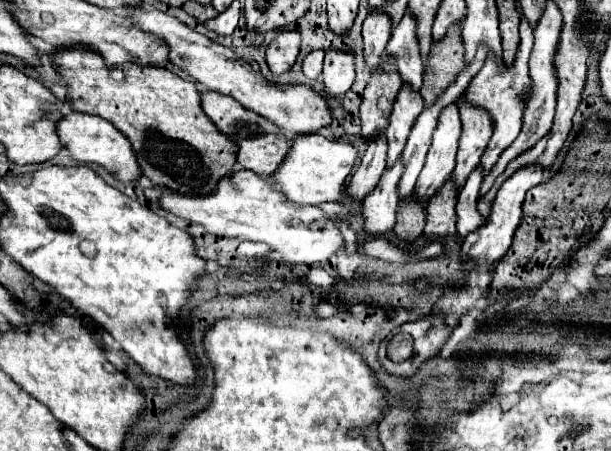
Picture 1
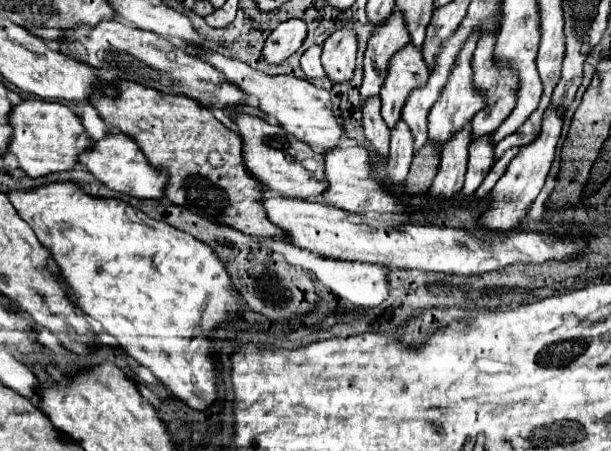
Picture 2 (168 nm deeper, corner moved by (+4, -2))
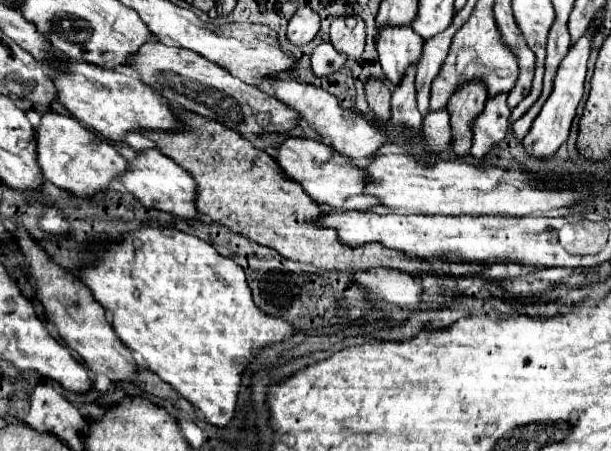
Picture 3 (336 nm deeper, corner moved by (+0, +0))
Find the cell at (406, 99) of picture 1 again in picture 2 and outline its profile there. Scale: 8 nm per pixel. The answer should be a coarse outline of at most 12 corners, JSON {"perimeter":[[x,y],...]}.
{"perimeter":[[407,43],[391,57],[379,93],[389,127],[401,119],[409,91],[429,67]]}

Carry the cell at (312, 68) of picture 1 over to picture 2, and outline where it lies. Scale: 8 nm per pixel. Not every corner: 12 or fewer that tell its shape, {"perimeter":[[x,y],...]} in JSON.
{"perimeter":[[313,45],[301,57],[301,69],[309,79],[325,77],[321,45]]}

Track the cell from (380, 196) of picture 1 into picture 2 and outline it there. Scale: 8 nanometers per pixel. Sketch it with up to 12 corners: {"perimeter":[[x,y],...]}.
{"perimeter":[[403,119],[391,129],[387,177],[401,183],[413,161],[413,135]]}

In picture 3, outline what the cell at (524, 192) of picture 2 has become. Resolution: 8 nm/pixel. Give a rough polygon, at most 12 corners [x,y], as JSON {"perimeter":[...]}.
{"perimeter":[[591,31],[561,61],[523,147],[553,157],[583,97]]}

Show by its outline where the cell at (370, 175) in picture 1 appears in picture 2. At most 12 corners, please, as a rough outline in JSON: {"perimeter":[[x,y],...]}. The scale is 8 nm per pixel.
{"perimeter":[[377,95],[363,105],[363,129],[375,151],[389,153],[389,127]]}

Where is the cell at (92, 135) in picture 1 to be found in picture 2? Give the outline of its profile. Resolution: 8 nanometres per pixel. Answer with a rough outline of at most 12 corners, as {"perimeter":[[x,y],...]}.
{"perimeter":[[105,135],[79,157],[117,193],[163,199],[157,171],[129,135]]}

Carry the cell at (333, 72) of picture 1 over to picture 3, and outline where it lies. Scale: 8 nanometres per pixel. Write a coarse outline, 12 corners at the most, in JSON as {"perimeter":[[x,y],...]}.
{"perimeter":[[363,19],[331,23],[331,45],[357,61],[365,47]]}

